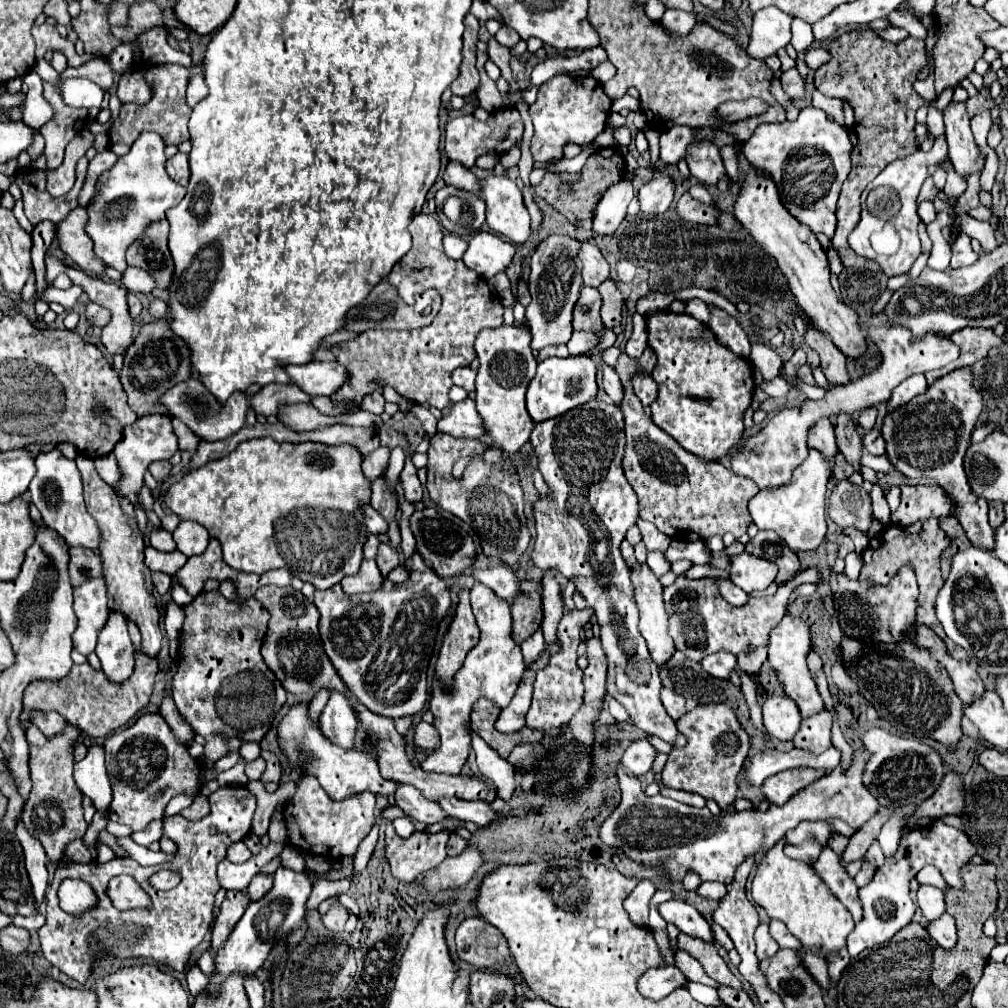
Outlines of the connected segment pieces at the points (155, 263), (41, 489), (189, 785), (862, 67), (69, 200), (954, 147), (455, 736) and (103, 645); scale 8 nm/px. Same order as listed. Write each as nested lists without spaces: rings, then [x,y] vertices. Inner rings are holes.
[[[168,220],[152,222],[148,230],[128,248],[126,262],[146,270],[158,288],[166,290],[170,286],[174,266],[168,250]]]
[[[60,450],[42,452],[36,458],[36,476],[30,482],[30,500],[42,514],[42,520],[48,528],[54,528],[70,546],[82,546],[98,550],[100,546],[100,528],[96,520],[88,514],[82,498],[82,480],[74,460],[68,460]]]
[[[144,714],[130,728],[112,734],[104,742],[104,750],[114,792],[110,820],[126,824],[134,832],[144,830],[152,820],[162,818],[162,806],[166,806],[176,794],[194,792],[202,778],[202,766],[190,758],[188,748],[172,736],[170,726],[160,714]],[[158,792],[162,792],[162,800],[154,800],[154,794]]]
[[[852,30],[834,38],[828,46],[830,60],[822,64],[814,74],[814,84],[824,96],[834,96],[846,100],[854,110],[854,128],[858,136],[858,146],[852,150],[852,172],[846,178],[840,200],[838,200],[838,226],[832,236],[832,244],[838,250],[846,268],[870,268],[872,262],[854,254],[848,246],[848,234],[860,220],[860,194],[864,188],[894,160],[906,158],[916,146],[916,110],[928,106],[930,102],[918,96],[912,88],[916,74],[924,68],[926,48],[924,40],[906,38],[900,44],[882,40],[878,34],[868,30]]]
[[[30,170],[30,172],[32,174],[24,172],[20,176],[24,180],[16,180],[16,184],[22,190],[24,212],[26,212],[28,220],[32,222],[32,226],[36,226],[38,222],[44,222],[44,220],[62,222],[70,214],[70,210],[74,210],[78,206],[78,194],[82,190],[86,174],[76,174],[76,184],[70,190],[70,194],[66,194],[66,198],[52,198],[46,190],[44,170]]]
[[[950,102],[944,110],[944,124],[946,124],[946,138],[948,138],[948,158],[956,168],[956,174],[968,180],[974,172],[984,168],[984,158],[974,142],[970,130],[970,116],[966,112],[964,102]]]
[[[476,582],[474,588],[470,590],[470,600],[472,600],[472,610],[480,628],[480,642],[468,652],[464,666],[460,668],[460,672],[454,678],[454,688],[450,692],[440,688],[440,682],[434,680],[434,688],[432,688],[432,700],[430,700],[430,710],[434,712],[436,720],[434,726],[440,732],[440,748],[434,750],[424,762],[422,768],[426,772],[442,772],[442,774],[460,774],[466,758],[468,758],[468,750],[470,750],[470,732],[464,728],[464,722],[470,722],[470,710],[472,704],[486,696],[488,700],[492,700],[494,704],[498,704],[500,708],[508,706],[508,702],[512,700],[518,682],[522,680],[522,674],[526,670],[520,646],[512,640],[510,632],[510,624],[512,624],[512,616],[510,616],[510,604],[504,602],[502,598],[498,598],[496,594],[492,594],[492,590],[488,590],[488,586]]]
[[[112,612],[106,626],[98,634],[98,646],[96,654],[102,664],[102,672],[114,680],[124,682],[130,678],[134,670],[134,654],[136,648],[128,636],[126,616]]]

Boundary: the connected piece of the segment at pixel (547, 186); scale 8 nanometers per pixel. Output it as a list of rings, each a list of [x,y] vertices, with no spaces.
[[[610,146],[610,148],[600,148],[598,152],[594,152],[586,166],[580,170],[580,180],[574,182],[570,186],[570,192],[562,192],[560,190],[560,182],[556,176],[552,174],[558,174],[558,172],[548,172],[548,176],[544,176],[544,180],[534,188],[534,192],[544,198],[550,206],[554,206],[560,214],[564,214],[574,226],[582,226],[586,230],[592,228],[592,218],[594,218],[594,210],[596,210],[596,204],[600,202],[604,190],[608,190],[608,186],[620,182],[620,178],[624,176],[626,172],[626,162],[624,162],[624,156],[622,152],[616,148],[616,146]]]

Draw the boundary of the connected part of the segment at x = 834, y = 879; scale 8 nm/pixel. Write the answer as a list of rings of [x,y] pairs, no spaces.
[[[826,848],[824,854],[820,854],[818,862],[814,864],[814,870],[832,888],[832,892],[838,896],[838,900],[842,904],[850,906],[852,916],[858,920],[858,916],[862,916],[858,886],[854,884],[854,878],[848,876],[846,868],[840,864],[840,858],[830,848]]]

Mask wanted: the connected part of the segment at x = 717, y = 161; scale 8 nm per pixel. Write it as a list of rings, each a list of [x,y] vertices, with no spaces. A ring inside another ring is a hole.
[[[710,142],[692,144],[688,148],[686,162],[688,162],[690,174],[706,186],[714,186],[720,180],[720,176],[726,174],[722,158],[718,154],[718,148]]]

